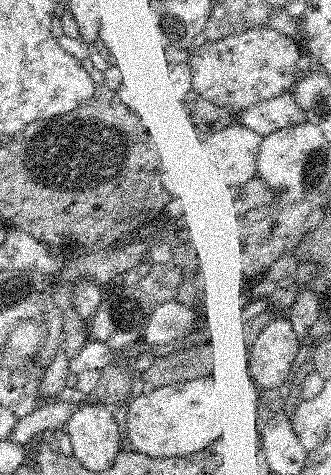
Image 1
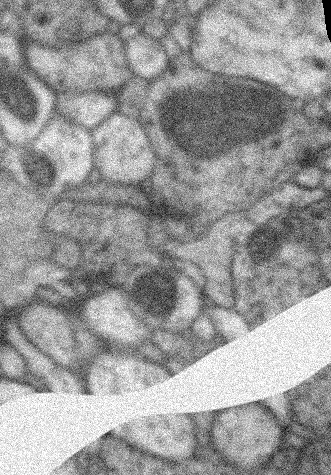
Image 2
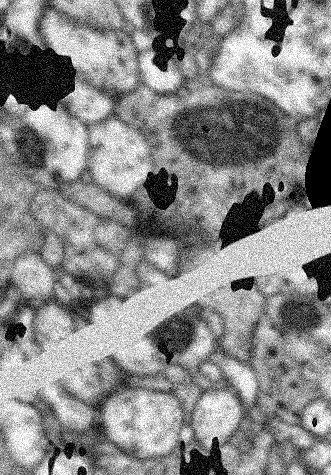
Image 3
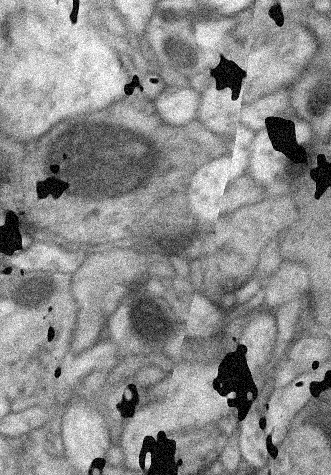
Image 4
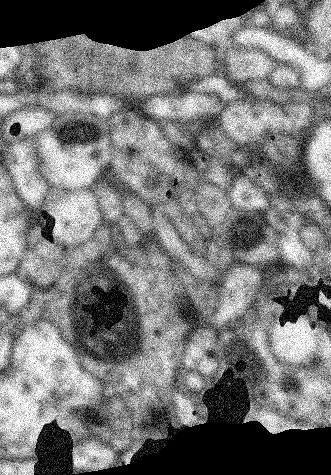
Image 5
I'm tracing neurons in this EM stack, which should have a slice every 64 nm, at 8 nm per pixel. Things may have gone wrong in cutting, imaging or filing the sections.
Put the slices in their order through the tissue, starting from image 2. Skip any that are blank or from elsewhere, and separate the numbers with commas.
2, 3, 4, 1, 5

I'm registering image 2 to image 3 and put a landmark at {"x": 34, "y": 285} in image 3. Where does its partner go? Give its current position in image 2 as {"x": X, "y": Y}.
{"x": 14, "y": 295}

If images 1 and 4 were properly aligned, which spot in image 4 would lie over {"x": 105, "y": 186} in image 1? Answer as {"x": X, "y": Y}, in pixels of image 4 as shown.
{"x": 122, "y": 198}

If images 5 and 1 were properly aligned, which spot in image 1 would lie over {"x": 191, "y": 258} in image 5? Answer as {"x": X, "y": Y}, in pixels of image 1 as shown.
{"x": 110, "y": 255}

